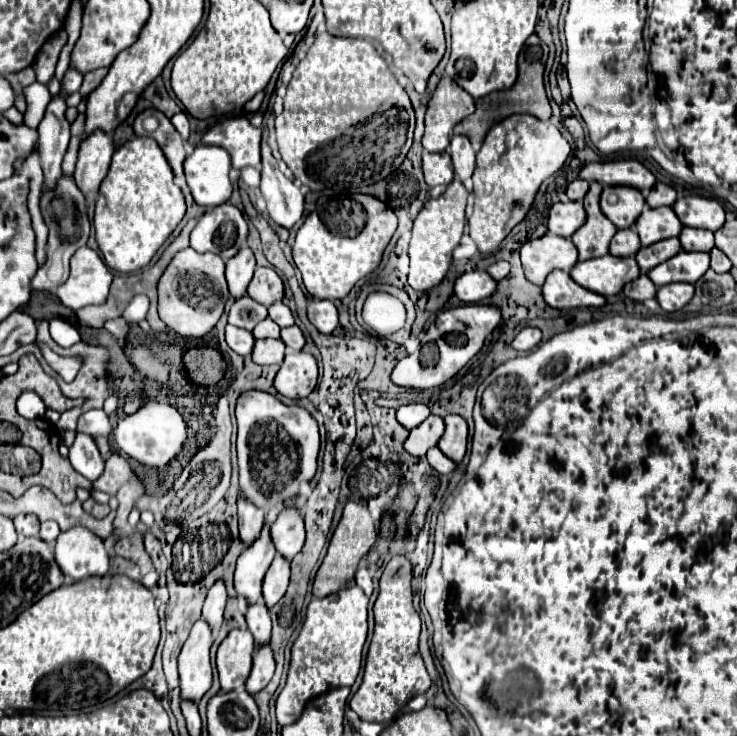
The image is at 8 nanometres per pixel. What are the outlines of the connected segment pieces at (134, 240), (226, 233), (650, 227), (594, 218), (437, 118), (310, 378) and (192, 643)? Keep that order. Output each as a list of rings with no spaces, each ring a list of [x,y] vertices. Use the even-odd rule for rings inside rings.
[[[135,137],[123,143],[99,187],[95,205],[95,237],[103,261],[117,273],[133,273],[149,265],[159,247],[185,215],[185,199],[173,181],[171,165],[153,139]]]
[[[217,205],[199,217],[195,229],[189,235],[189,241],[195,251],[211,251],[227,261],[245,245],[247,221],[235,205]]]
[[[649,205],[643,209],[641,217],[635,223],[635,229],[639,233],[641,245],[653,245],[661,239],[671,239],[677,237],[683,229],[681,221],[677,219],[675,211],[671,207],[657,207],[651,209]]]
[[[593,181],[589,193],[583,199],[585,211],[587,211],[587,223],[573,233],[573,243],[579,249],[579,261],[607,255],[611,237],[617,231],[617,227],[613,227],[613,223],[599,209],[601,191],[603,191],[603,185]]]
[[[443,77],[427,105],[423,147],[431,153],[445,151],[451,141],[453,127],[475,111],[473,97],[461,89],[451,77]]]
[[[297,351],[287,353],[285,361],[275,377],[275,389],[289,399],[303,399],[315,389],[317,361],[313,355]]]
[[[199,619],[189,639],[185,641],[179,655],[179,675],[181,675],[181,699],[199,701],[211,687],[211,661],[209,649],[213,643],[213,633],[205,619]]]

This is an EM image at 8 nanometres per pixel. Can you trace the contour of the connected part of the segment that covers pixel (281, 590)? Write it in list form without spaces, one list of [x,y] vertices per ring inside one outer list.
[[[275,555],[269,573],[263,579],[263,601],[267,607],[273,607],[287,591],[289,585],[289,561],[285,557]]]

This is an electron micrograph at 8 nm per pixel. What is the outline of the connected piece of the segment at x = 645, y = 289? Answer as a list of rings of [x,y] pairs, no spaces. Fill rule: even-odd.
[[[641,273],[641,275],[637,277],[637,281],[631,281],[631,283],[623,289],[623,293],[625,293],[629,299],[633,299],[633,301],[651,299],[651,297],[655,297],[655,291],[657,291],[657,287],[655,287],[653,281],[647,277],[647,273]]]

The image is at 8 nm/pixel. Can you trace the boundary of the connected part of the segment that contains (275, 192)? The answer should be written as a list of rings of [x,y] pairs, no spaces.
[[[263,145],[261,155],[263,155],[263,171],[261,171],[259,189],[267,203],[269,217],[277,225],[291,229],[303,217],[303,193],[291,179],[287,179],[281,173],[281,169],[267,145]]]

